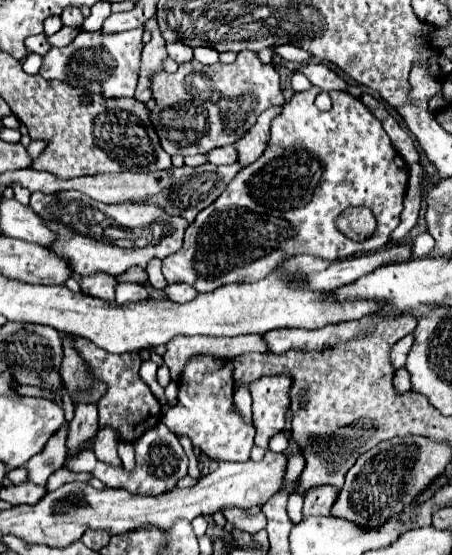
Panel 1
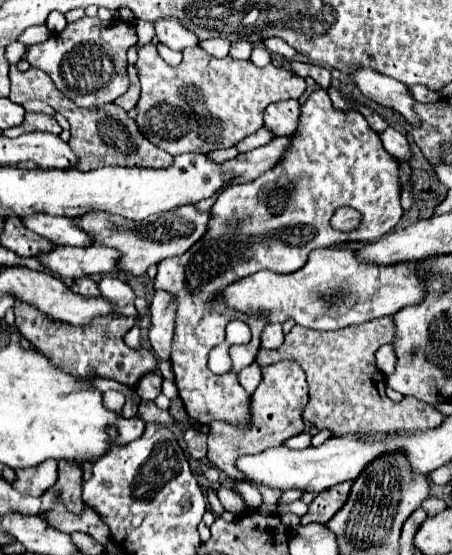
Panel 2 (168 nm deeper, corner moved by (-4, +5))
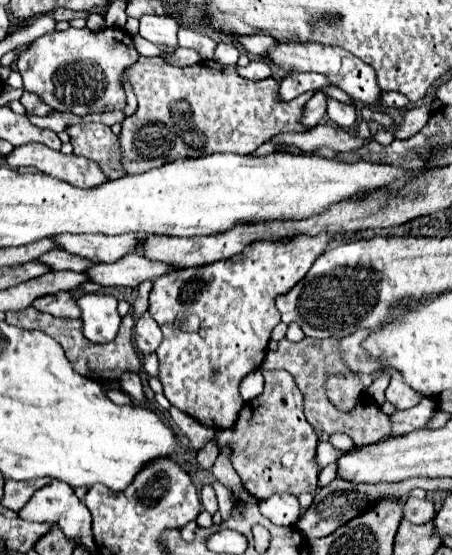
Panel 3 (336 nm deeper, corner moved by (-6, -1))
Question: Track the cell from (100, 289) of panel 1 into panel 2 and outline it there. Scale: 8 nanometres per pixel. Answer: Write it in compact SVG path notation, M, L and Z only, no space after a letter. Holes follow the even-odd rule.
M82 276L82 278L78 278L70 288L72 288L74 292L82 294L82 296L88 296L88 298L100 296L100 294L98 294L98 282L94 282L92 276Z

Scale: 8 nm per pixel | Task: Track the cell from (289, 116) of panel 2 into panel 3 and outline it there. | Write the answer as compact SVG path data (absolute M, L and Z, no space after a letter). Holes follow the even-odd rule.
M316 92L304 108L304 124L308 128L314 128L324 118L326 108L328 108L328 96L324 92Z

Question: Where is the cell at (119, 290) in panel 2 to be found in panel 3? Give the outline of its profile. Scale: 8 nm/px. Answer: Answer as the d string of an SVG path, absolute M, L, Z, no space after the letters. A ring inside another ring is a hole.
M84 294L76 300L80 308L82 334L98 344L114 340L120 328L120 316L116 312L118 300L110 294Z

